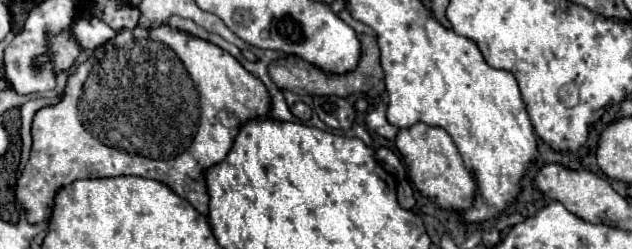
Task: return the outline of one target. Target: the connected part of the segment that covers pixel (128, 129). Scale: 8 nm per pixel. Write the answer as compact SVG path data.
M170 25L150 29L136 27L134 31L122 29L68 75L58 103L42 107L34 115L32 153L16 181L16 201L26 211L28 223L40 223L50 217L56 191L76 179L138 175L166 183L196 211L206 215L208 193L202 171L220 163L236 137L232 129L220 125L216 119L220 109L232 111L240 123L252 117L266 117L270 111L268 91L264 83L246 71L230 53L188 31Z

